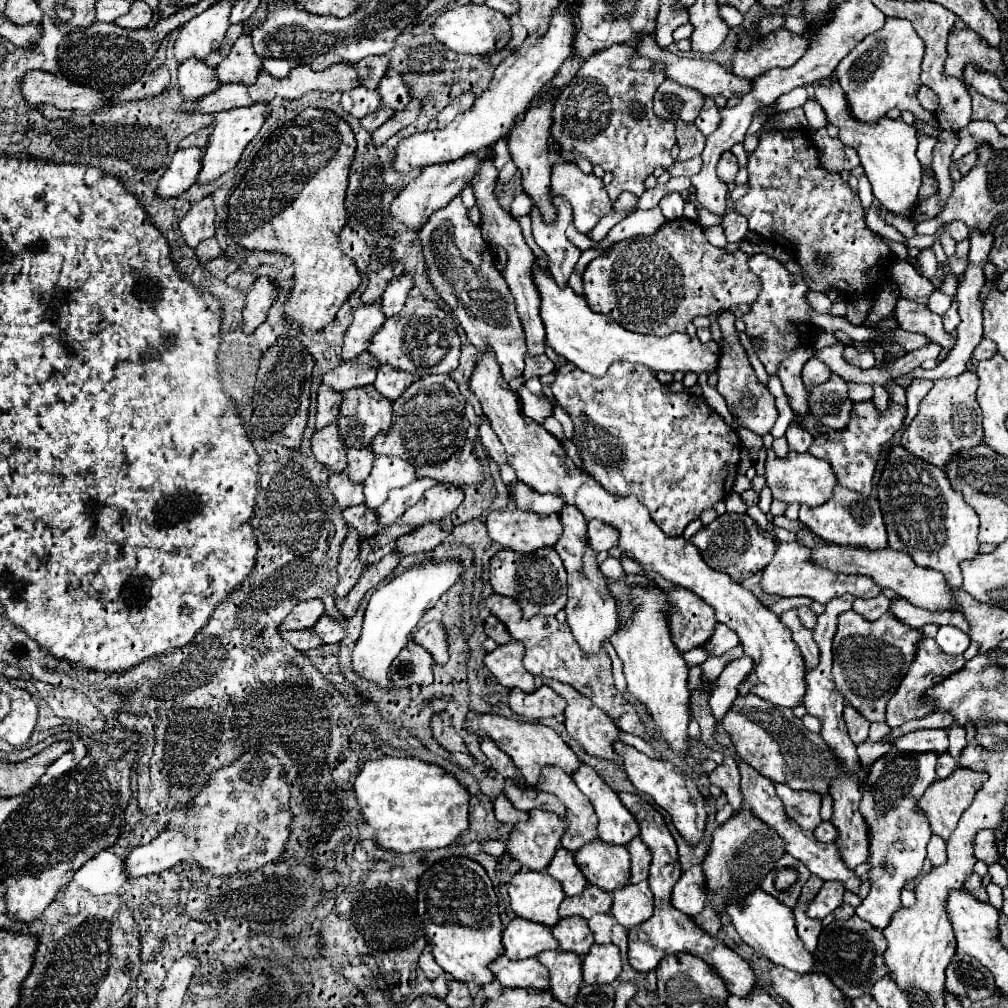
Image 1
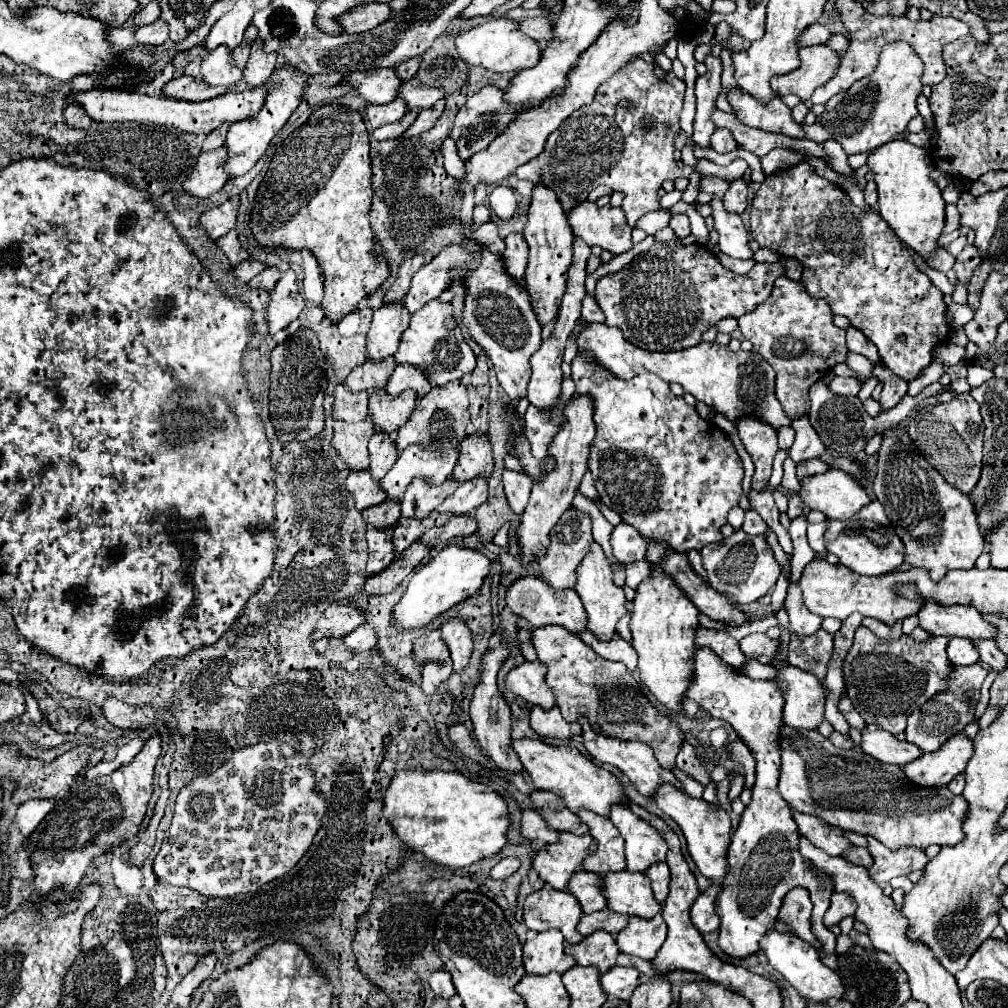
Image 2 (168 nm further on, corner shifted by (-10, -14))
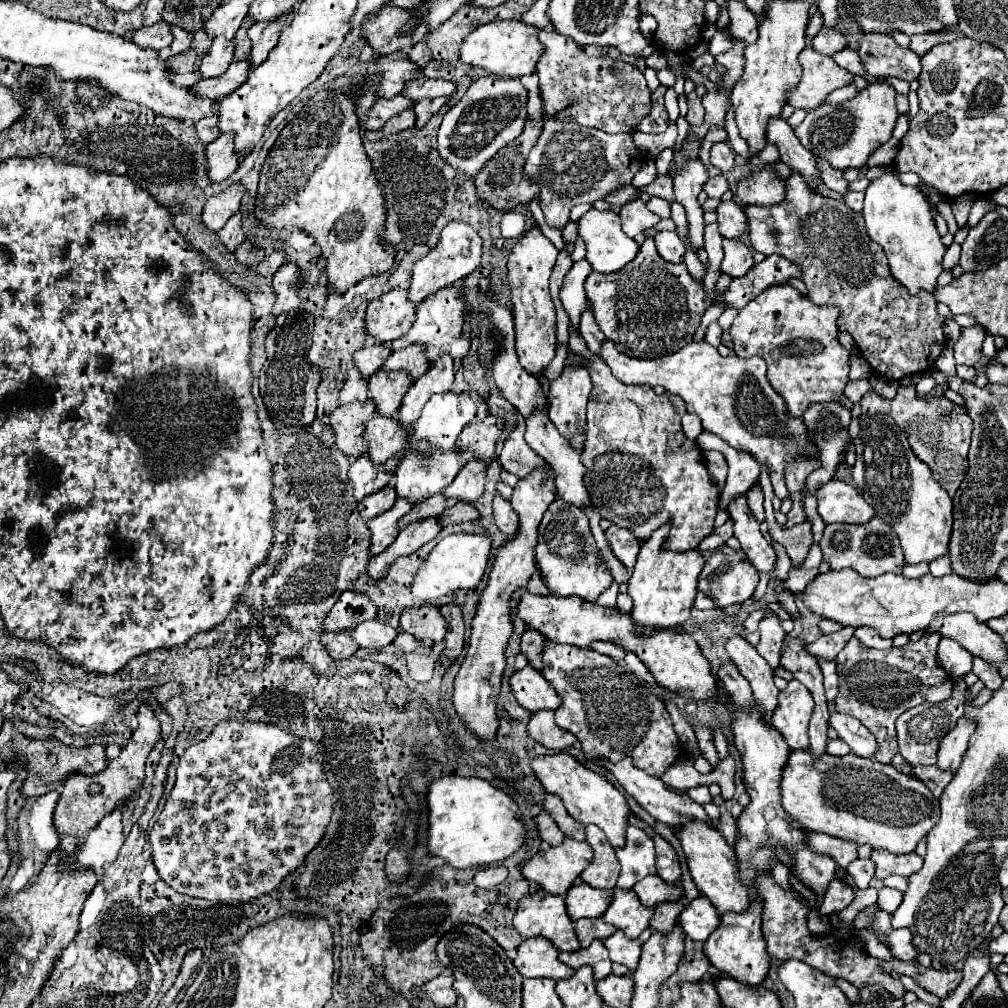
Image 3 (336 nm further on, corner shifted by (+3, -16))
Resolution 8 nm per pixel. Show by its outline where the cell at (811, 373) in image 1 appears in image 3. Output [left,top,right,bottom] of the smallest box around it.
[844,380,872,404]

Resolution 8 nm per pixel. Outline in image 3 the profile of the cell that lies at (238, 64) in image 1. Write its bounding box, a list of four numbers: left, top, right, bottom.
[248,18,286,68]

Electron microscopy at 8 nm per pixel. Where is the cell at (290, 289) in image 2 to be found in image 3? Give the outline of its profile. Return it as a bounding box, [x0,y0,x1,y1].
[272,264,300,316]

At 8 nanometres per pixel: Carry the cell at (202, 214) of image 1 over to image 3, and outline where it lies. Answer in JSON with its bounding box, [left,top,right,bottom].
[202,184,246,232]

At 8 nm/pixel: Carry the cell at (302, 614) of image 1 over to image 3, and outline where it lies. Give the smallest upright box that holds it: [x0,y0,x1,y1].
[322,590,376,632]

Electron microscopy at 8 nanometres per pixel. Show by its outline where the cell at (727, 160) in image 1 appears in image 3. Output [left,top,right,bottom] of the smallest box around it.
[716,200,746,238]

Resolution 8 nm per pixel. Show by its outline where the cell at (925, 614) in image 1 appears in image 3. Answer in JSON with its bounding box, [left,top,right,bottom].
[972,656,1002,690]

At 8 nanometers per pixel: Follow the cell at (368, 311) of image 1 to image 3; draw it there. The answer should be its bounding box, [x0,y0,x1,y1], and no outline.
[366,288,414,342]

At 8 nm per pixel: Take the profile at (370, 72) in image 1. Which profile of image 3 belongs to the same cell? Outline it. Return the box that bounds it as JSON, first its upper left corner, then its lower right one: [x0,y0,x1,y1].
[408,40,430,68]

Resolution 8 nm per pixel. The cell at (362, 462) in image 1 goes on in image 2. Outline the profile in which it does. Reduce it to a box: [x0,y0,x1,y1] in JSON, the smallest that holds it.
[369,432,397,480]

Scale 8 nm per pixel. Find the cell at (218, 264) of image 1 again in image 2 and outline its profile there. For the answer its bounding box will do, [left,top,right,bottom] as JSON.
[235,260,265,282]

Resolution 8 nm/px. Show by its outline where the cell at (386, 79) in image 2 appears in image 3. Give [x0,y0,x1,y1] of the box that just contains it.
[376,52,422,98]

